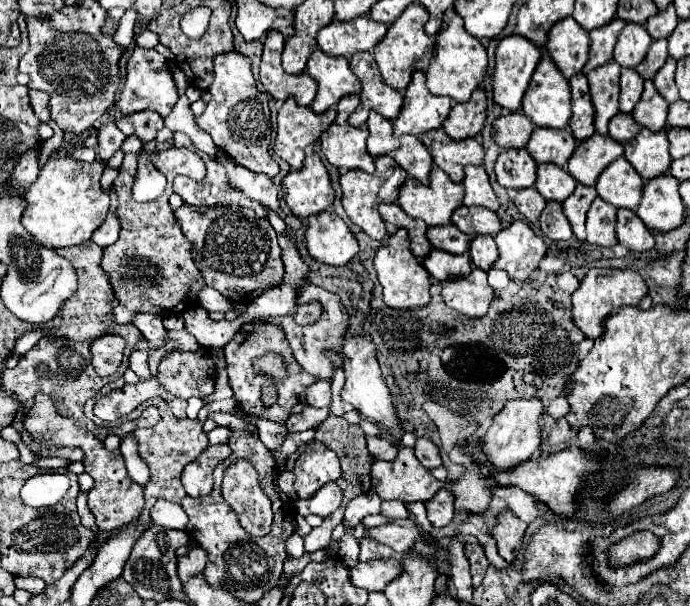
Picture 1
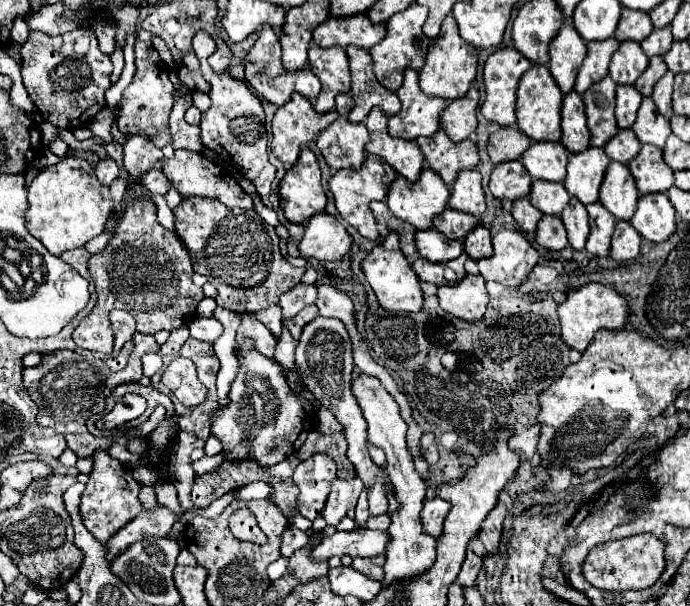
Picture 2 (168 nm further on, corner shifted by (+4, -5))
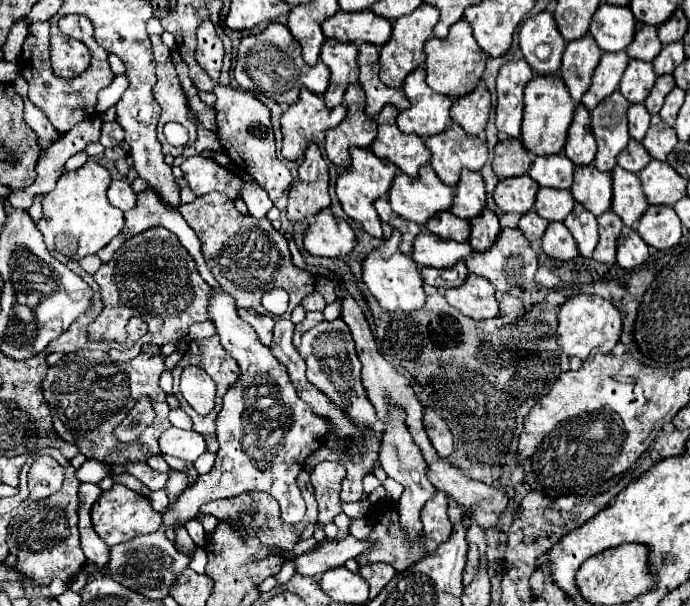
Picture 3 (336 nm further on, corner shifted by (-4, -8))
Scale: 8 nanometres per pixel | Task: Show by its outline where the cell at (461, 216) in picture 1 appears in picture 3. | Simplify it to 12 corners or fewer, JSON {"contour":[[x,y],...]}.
{"contour":[[451,212],[433,216],[425,228],[441,238],[467,242],[469,220]]}

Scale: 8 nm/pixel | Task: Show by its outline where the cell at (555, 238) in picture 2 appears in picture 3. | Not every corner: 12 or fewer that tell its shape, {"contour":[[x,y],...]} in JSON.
{"contour":[[563,222],[547,226],[541,248],[549,258],[579,254]]}

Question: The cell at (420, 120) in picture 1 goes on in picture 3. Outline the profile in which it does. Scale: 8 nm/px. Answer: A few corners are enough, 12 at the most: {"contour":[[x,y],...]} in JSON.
{"contour":[[423,68],[405,78],[411,108],[401,132],[427,138],[451,122],[453,100],[425,84]]}

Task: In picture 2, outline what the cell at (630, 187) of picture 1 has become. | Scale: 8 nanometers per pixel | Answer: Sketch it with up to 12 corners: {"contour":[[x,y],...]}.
{"contour":[[611,163],[599,201],[629,221],[639,191],[627,165]]}

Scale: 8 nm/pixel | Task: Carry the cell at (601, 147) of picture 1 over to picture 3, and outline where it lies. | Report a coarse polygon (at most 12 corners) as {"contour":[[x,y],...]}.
{"contour":[[577,166],[571,194],[589,212],[611,208],[611,174]]}

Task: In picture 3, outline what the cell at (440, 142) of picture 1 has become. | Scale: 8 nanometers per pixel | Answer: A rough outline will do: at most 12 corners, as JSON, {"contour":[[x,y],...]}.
{"contour":[[459,124],[429,136],[431,168],[449,186],[487,162]]}

